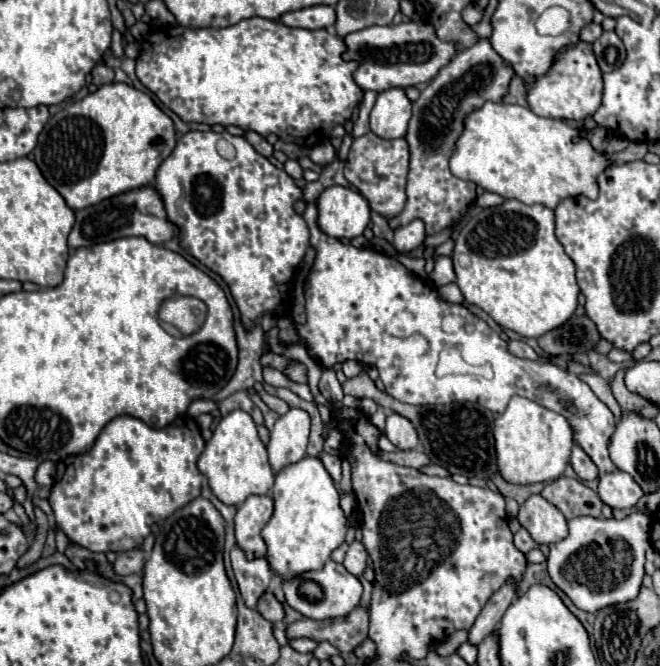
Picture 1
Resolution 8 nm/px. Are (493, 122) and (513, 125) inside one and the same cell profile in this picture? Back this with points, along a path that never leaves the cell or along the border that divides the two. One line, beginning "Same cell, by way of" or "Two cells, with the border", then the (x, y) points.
Same cell, by way of (503, 123)

